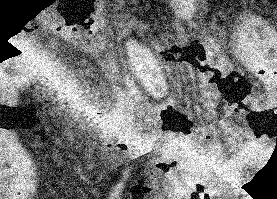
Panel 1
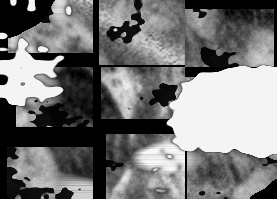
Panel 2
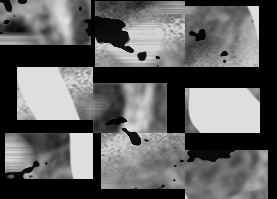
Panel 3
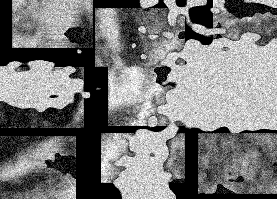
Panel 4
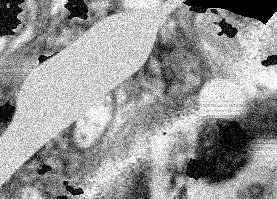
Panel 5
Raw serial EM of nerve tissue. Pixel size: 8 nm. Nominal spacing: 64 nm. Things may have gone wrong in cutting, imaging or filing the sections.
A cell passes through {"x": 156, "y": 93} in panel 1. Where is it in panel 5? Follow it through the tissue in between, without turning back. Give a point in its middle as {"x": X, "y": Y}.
{"x": 92, "y": 118}

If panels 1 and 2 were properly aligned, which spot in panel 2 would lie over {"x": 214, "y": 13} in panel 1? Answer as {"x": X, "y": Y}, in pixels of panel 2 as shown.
{"x": 224, "y": 24}

